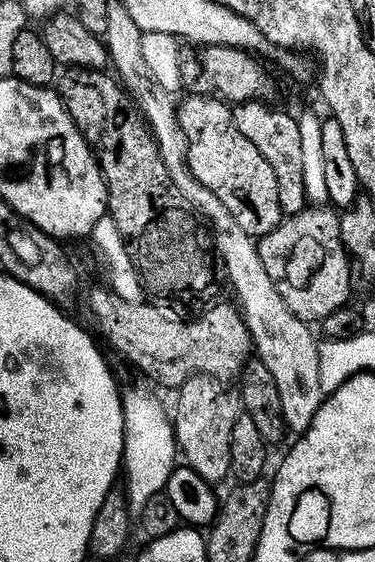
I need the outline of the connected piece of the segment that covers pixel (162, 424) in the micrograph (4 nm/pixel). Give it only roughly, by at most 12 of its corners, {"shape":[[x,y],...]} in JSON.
{"shape":[[125,390],[124,493],[140,512],[178,465],[170,411]]}

